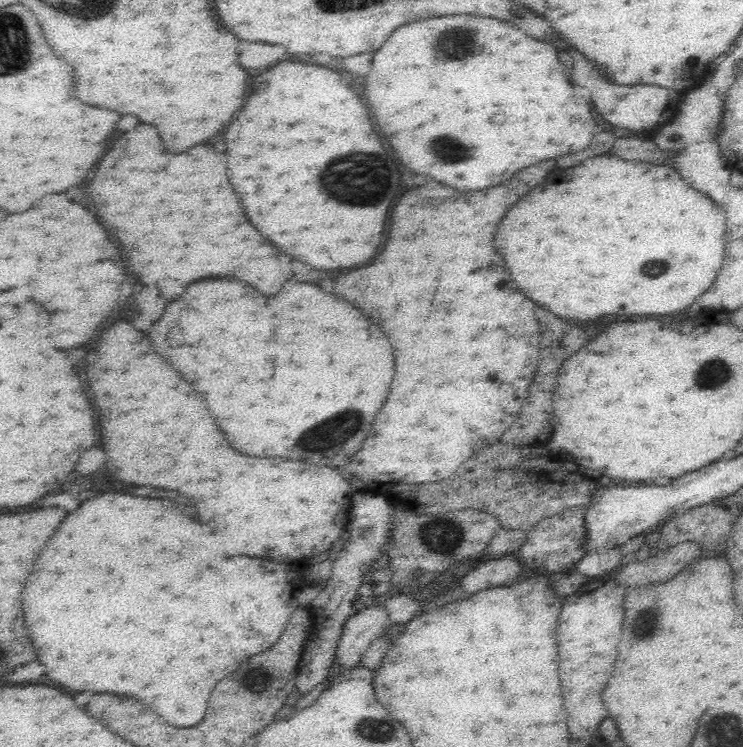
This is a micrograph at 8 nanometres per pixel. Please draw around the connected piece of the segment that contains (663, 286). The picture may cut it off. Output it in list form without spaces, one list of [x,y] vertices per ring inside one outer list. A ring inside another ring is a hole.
[[[596,156],[596,158],[584,160],[582,164],[578,164],[574,168],[550,172],[548,178],[538,188],[530,190],[528,196],[522,196],[522,200],[516,204],[516,208],[512,208],[512,212],[508,212],[508,216],[504,216],[504,220],[500,222],[500,228],[496,232],[496,248],[506,258],[506,264],[512,272],[512,280],[516,282],[516,286],[520,286],[524,296],[528,296],[536,304],[546,306],[550,312],[554,312],[560,318],[590,320],[590,318],[604,316],[604,314],[654,314],[654,316],[658,316],[658,314],[672,314],[672,312],[692,306],[696,302],[696,298],[700,294],[704,294],[715,283],[725,257],[726,227],[727,216],[724,216],[723,209],[708,195],[697,191],[686,181],[681,180],[679,173],[671,165],[657,165],[646,161],[632,162],[616,156]],[[554,242],[556,242],[556,270],[532,268],[534,266],[532,262],[544,262],[546,254],[550,254],[550,252],[554,254]],[[650,262],[662,262],[664,270],[656,276],[650,276],[648,272],[644,272],[646,264],[650,264]]]

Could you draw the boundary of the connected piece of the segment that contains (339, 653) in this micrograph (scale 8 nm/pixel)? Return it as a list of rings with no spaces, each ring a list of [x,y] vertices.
[[[382,606],[362,609],[342,624],[340,640],[336,642],[334,662],[345,670],[360,666],[361,656],[370,643],[382,634],[380,630],[392,622],[388,619],[388,611]]]

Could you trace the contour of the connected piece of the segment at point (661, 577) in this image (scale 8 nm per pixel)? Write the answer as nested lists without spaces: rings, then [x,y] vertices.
[[[681,542],[666,550],[658,550],[655,556],[644,555],[640,560],[624,565],[615,580],[626,587],[663,583],[700,556],[702,550],[696,543]]]

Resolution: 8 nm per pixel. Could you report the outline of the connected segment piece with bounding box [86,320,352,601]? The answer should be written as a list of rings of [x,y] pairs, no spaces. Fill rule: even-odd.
[[[126,320],[116,322],[102,332],[94,350],[98,360],[90,366],[86,376],[90,392],[94,394],[92,402],[100,416],[102,448],[108,454],[108,468],[114,478],[138,486],[156,486],[156,490],[170,490],[176,492],[176,496],[184,496],[187,507],[178,502],[178,498],[162,499],[169,500],[180,514],[193,516],[198,524],[206,526],[204,530],[212,532],[212,540],[216,540],[216,548],[220,548],[220,556],[224,556],[224,560],[232,556],[252,556],[272,560],[272,564],[288,568],[288,572],[292,572],[292,588],[296,588],[296,592],[292,592],[292,600],[297,601],[297,595],[304,586],[301,575],[304,576],[304,571],[316,562],[316,555],[322,561],[335,560],[348,538],[346,524],[352,498],[348,478],[351,473],[342,475],[330,466],[314,466],[284,458],[250,458],[234,452],[220,428],[214,424],[206,404],[190,388],[188,380],[184,380],[180,372],[168,364],[168,360],[160,360],[148,336]]]

